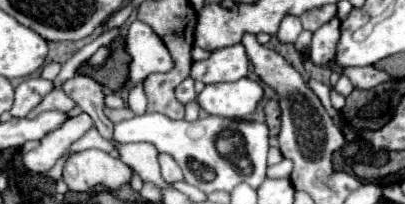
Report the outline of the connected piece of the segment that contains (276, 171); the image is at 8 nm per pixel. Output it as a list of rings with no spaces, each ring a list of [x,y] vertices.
[[[281,160],[279,164],[275,164],[267,170],[267,176],[271,176],[271,178],[289,178],[291,170],[293,170],[293,162],[291,160]]]

